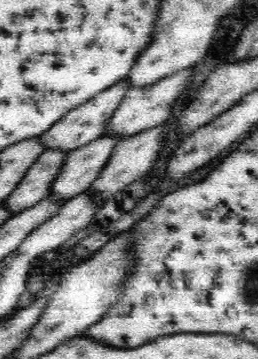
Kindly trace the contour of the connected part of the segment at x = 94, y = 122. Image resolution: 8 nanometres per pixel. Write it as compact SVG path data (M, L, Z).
M128 78L121 79L115 86L110 86L110 89L102 90L100 94L90 98L88 102L84 102L80 106L76 106L66 113L59 121L56 121L45 133L41 134L39 142L45 146L45 150L54 150L57 148L62 152L76 150L80 146L96 140L102 136L107 125L107 120L112 116L112 113L118 108L125 94L130 89L130 81Z

